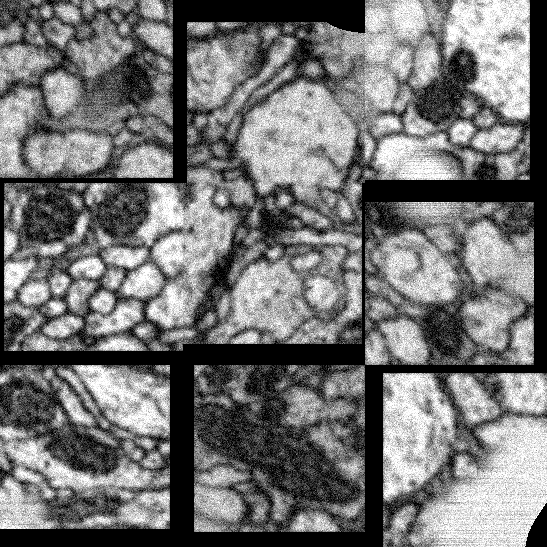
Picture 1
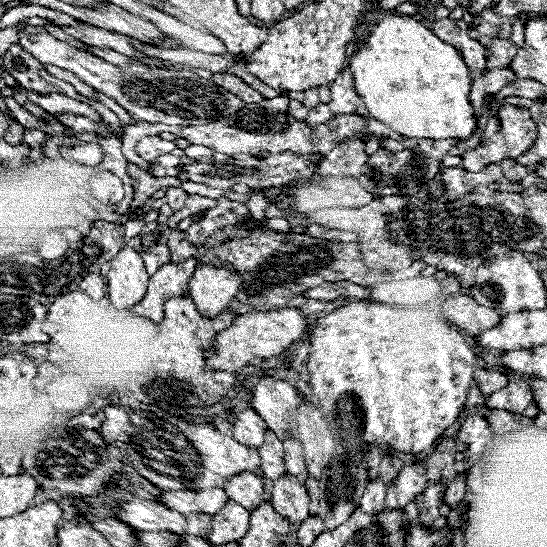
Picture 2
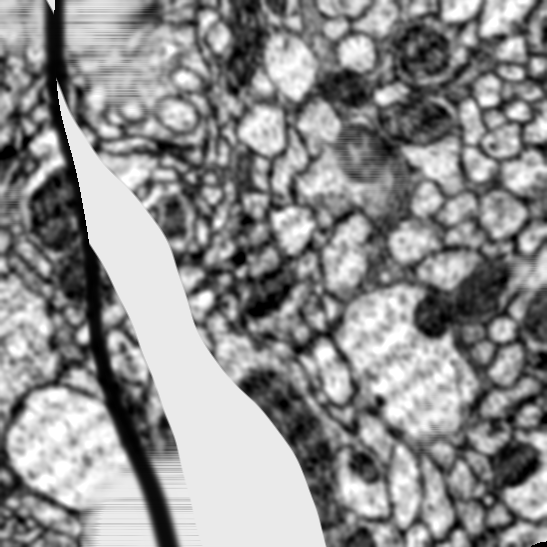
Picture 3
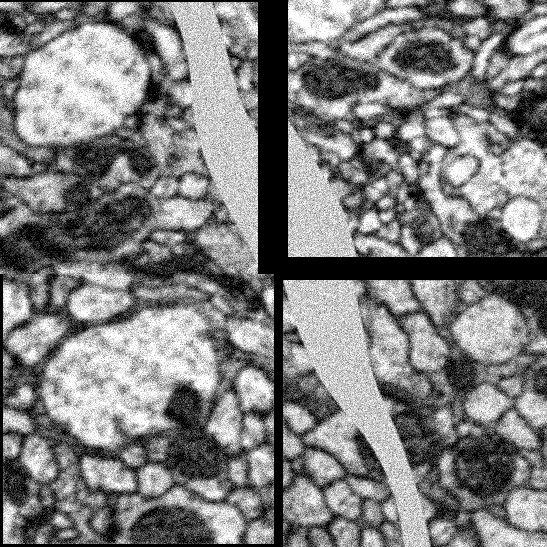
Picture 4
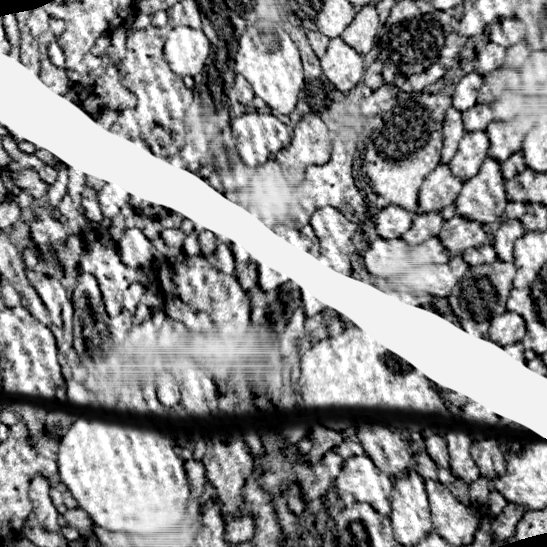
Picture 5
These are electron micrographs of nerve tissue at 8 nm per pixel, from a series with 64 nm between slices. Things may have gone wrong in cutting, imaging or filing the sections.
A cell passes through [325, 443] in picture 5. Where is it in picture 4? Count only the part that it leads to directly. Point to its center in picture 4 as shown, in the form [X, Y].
[61, 285]

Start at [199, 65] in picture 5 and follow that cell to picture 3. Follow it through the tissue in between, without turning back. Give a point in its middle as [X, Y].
[220, 38]

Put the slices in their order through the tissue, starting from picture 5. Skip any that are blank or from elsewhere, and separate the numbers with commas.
5, 4, 1, 2, 3

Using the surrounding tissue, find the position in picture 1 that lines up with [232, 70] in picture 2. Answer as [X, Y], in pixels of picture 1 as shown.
[70, 377]

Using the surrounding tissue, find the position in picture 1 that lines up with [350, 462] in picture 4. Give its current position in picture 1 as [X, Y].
[152, 234]

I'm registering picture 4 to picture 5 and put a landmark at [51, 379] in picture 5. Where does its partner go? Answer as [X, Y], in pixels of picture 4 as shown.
[293, 27]

